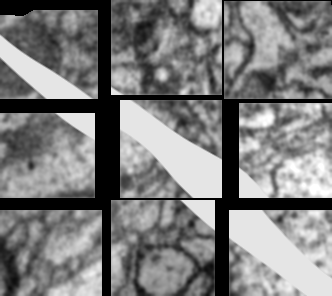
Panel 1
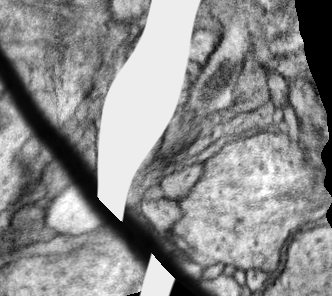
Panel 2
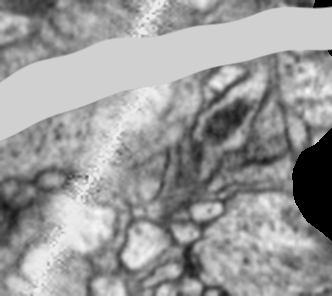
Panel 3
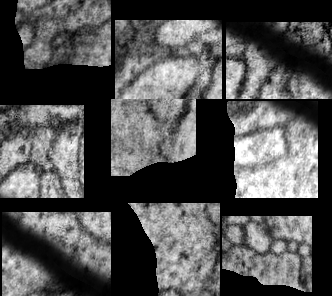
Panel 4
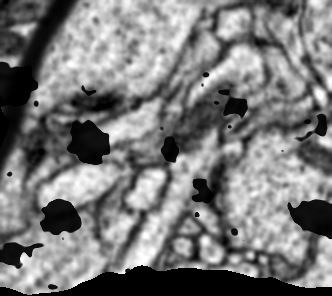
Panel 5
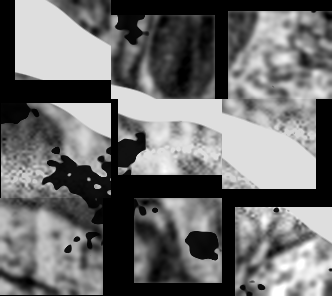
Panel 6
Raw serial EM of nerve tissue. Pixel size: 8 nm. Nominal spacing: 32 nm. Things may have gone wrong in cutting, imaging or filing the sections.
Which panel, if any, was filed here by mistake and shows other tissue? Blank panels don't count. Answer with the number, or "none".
6

